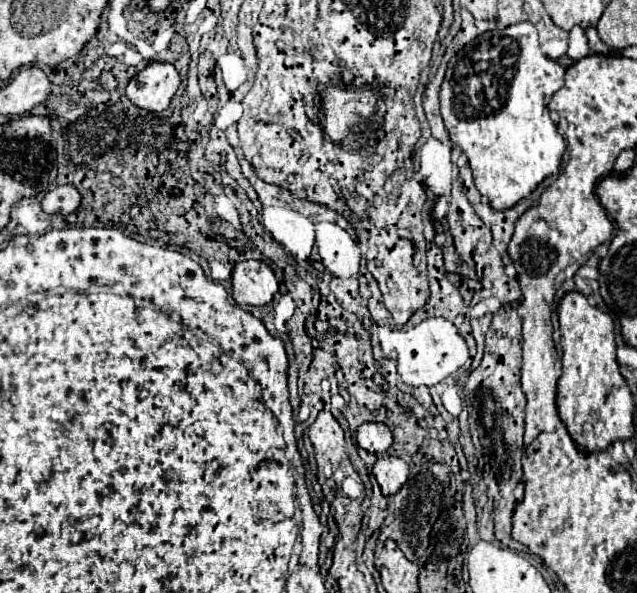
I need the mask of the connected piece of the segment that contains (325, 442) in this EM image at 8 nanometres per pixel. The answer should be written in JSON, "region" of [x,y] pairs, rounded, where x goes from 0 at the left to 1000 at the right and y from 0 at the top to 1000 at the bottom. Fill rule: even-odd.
{"region":[[[502,695],[493,715],[487,718],[484,728],[493,759],[496,759],[496,776],[499,789],[509,782],[521,782],[531,789],[537,779],[543,779],[543,742],[540,742],[540,725],[527,712],[527,705],[518,695]]]}

